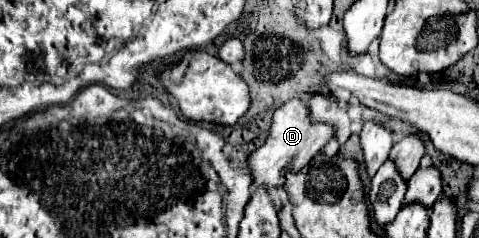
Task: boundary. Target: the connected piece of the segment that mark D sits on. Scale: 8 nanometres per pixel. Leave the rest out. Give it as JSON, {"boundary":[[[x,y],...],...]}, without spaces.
{"boundary":[[[290,100],[282,104],[272,118],[272,128],[262,146],[258,146],[248,158],[248,172],[252,176],[252,188],[272,188],[284,186],[286,174],[300,172],[318,152],[320,148],[332,138],[334,130],[324,124],[310,124],[308,122],[308,104],[302,100]]]}

